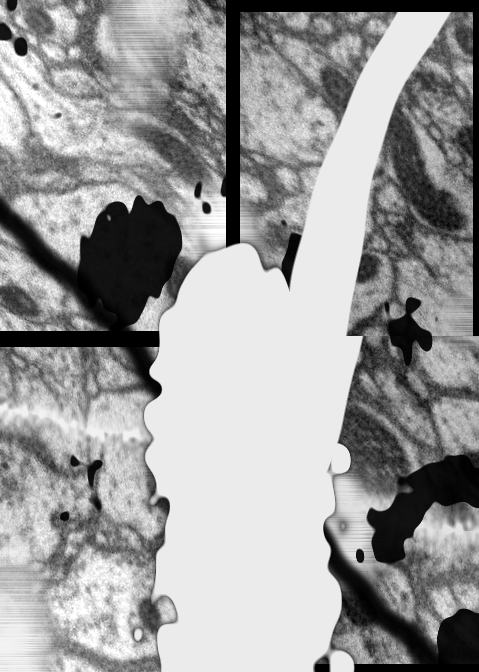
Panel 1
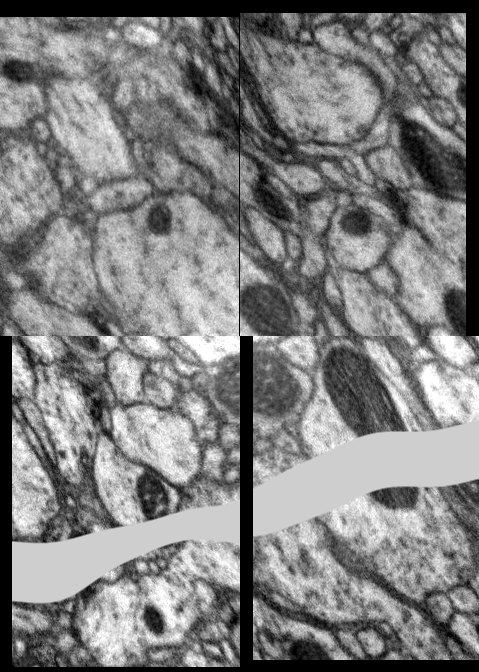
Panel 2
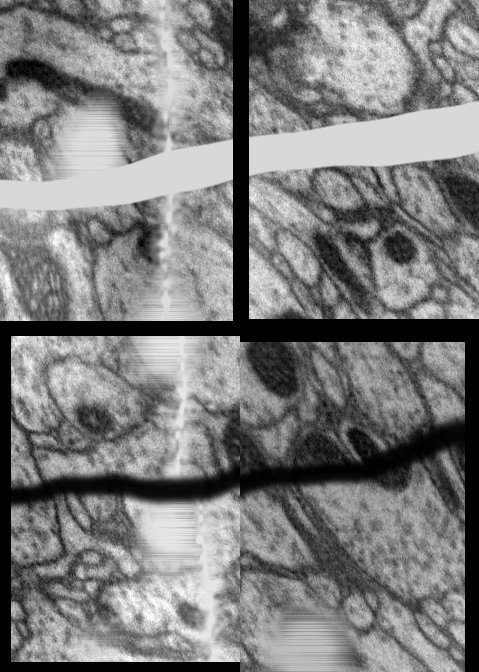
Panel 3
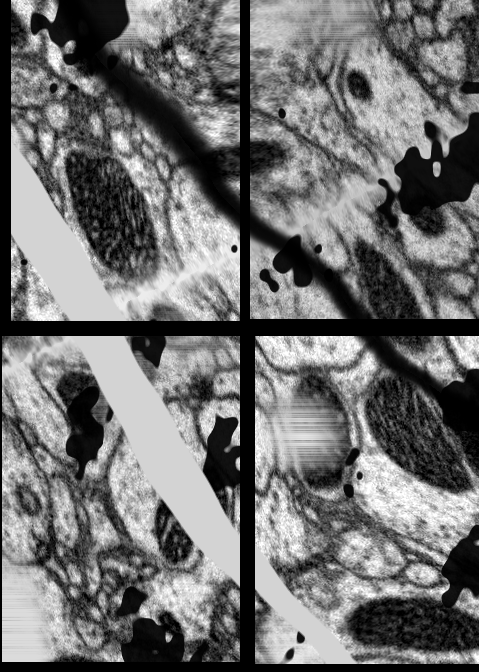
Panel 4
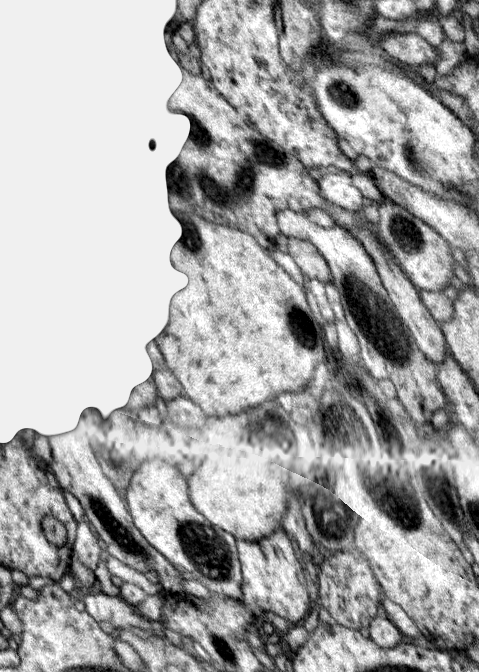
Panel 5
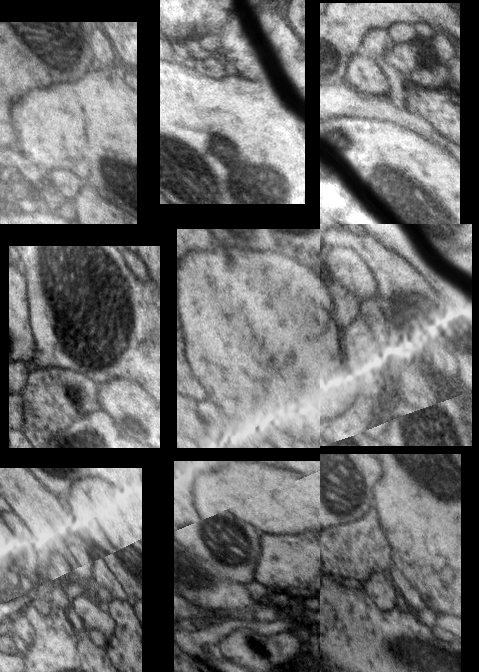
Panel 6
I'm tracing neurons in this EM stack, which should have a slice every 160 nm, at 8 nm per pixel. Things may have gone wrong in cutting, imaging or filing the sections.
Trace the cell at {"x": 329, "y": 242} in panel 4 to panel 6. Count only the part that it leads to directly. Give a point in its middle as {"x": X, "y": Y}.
{"x": 343, "y": 264}

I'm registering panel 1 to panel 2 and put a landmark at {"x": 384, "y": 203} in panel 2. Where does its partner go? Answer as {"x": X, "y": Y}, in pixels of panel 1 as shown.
{"x": 406, "y": 244}

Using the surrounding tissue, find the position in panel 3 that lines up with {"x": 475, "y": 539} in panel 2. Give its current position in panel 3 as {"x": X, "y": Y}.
{"x": 459, "y": 514}

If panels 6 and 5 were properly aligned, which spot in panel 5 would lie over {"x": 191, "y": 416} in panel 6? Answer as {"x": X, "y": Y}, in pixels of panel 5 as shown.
{"x": 161, "y": 398}

